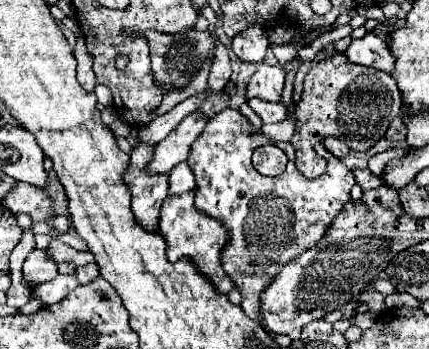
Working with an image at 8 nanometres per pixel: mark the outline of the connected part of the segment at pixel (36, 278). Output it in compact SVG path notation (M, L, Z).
M34 249L24 261L24 279L33 289L38 285L54 279L58 275L58 265L50 259L44 249Z

